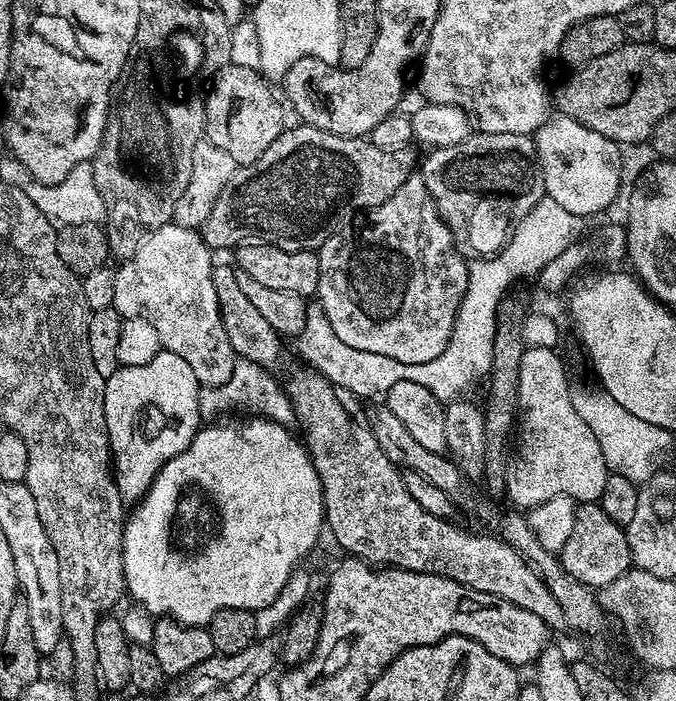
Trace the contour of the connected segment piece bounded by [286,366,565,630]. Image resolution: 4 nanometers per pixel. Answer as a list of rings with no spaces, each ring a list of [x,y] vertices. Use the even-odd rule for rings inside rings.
[[[301,366],[297,372],[288,376],[286,391],[291,415],[300,423],[304,431],[303,443],[312,457],[312,465],[322,482],[324,491],[324,518],[327,531],[332,531],[336,544],[345,548],[349,557],[363,560],[365,564],[383,566],[384,568],[401,568],[404,572],[435,572],[437,576],[448,576],[460,584],[467,584],[474,590],[482,590],[482,594],[501,596],[506,602],[514,602],[514,606],[522,606],[522,610],[530,610],[538,614],[548,623],[549,629],[556,630],[559,624],[565,623],[564,612],[558,606],[554,594],[550,594],[542,578],[523,560],[510,545],[495,534],[484,536],[467,536],[447,519],[426,514],[414,498],[410,498],[410,490],[406,490],[406,482],[401,469],[386,458],[371,427],[363,428],[352,421],[350,413],[344,409],[334,384],[322,373],[308,366]]]

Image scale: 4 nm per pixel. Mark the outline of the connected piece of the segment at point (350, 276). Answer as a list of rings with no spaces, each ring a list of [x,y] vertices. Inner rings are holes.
[[[408,175],[393,197],[365,216],[357,236],[344,228],[337,236],[329,235],[318,249],[320,277],[316,296],[322,310],[338,338],[350,347],[404,363],[430,362],[450,342],[455,316],[468,290],[469,261],[456,249],[446,222],[430,198],[430,190],[426,190],[423,175]]]

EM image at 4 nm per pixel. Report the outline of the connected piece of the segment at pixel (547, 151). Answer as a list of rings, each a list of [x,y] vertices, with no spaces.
[[[563,114],[549,118],[534,134],[539,175],[546,195],[570,214],[590,218],[608,208],[620,192],[620,152],[612,140]]]

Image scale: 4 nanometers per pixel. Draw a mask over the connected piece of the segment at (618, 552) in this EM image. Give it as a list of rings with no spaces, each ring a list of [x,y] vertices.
[[[584,502],[577,507],[574,530],[558,555],[566,574],[578,578],[578,582],[593,590],[605,588],[614,582],[614,578],[622,578],[622,574],[633,567],[627,531],[611,521],[606,511],[596,502]]]

